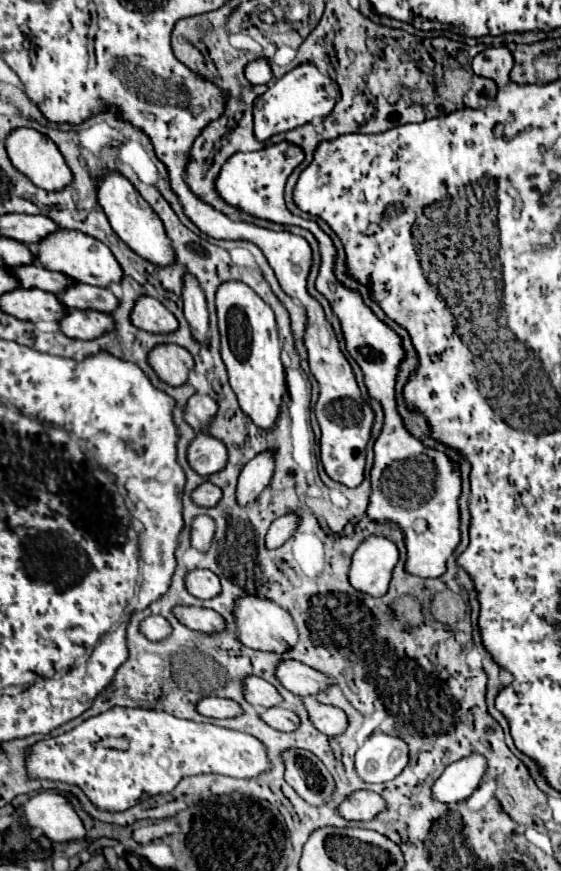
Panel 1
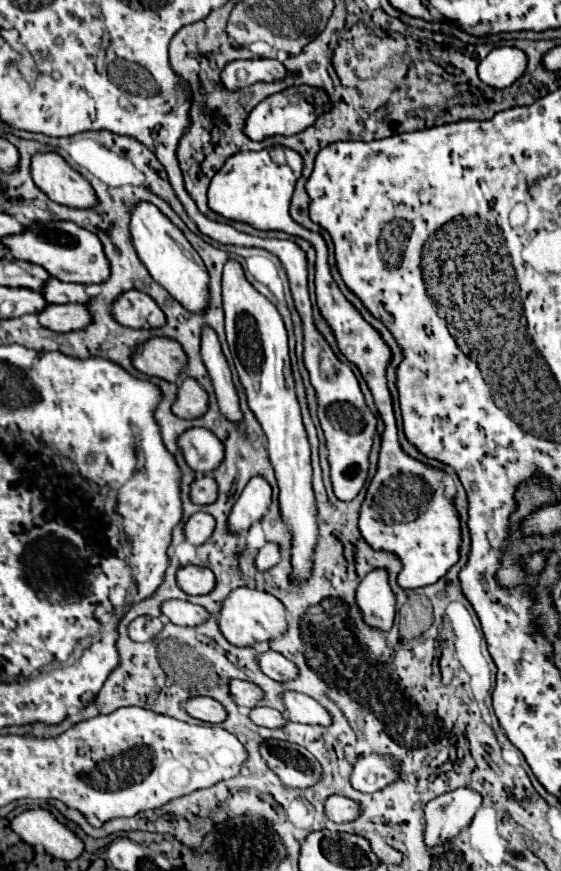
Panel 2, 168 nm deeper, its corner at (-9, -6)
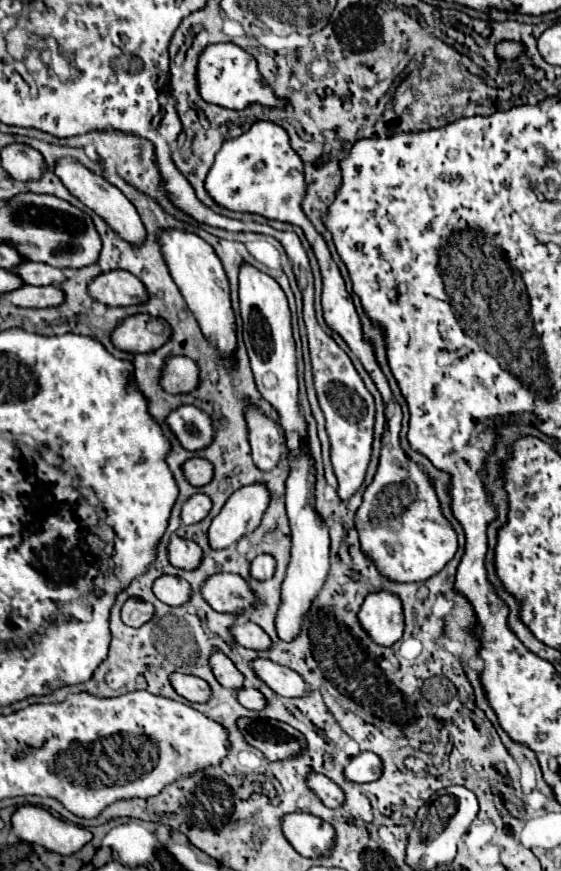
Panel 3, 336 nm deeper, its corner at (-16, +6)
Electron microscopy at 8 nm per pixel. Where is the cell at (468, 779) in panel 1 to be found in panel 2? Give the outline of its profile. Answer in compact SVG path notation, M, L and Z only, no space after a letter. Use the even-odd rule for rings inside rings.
M457 788L433 798L425 806L425 844L445 844L457 836L473 820L481 800L473 788Z

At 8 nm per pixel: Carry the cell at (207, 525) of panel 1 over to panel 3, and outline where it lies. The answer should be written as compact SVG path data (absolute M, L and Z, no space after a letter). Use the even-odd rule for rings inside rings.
M194 494L194 496L190 496L184 502L180 520L182 520L182 524L196 524L196 522L200 522L208 514L210 508L212 508L212 502L208 500L208 496Z

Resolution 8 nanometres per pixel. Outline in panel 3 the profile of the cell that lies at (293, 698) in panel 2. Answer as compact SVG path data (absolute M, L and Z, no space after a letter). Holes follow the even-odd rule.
M256 658L256 660L252 660L252 670L268 688L272 688L280 696L296 698L296 696L304 696L308 692L308 686L298 672L294 672L282 664L276 664L272 660Z

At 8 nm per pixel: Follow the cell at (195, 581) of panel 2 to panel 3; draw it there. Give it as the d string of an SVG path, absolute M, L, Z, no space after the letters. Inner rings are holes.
M174 534L170 538L170 544L168 544L168 560L176 568L194 570L202 560L202 550L200 550L200 546L196 542L184 540L184 538Z

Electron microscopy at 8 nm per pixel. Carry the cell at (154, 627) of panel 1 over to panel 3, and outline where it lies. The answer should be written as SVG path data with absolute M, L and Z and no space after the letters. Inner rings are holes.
M128 598L120 610L120 616L122 616L124 624L138 628L154 616L154 606L150 602L138 600L138 598Z

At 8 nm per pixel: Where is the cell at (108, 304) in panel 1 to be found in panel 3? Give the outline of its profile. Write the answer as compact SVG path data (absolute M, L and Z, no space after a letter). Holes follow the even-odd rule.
M24 260L20 268L14 268L14 272L20 276L20 280L34 286L48 286L48 284L58 286L60 282L64 282L64 274L60 268L52 268L48 264L40 264L32 260Z

